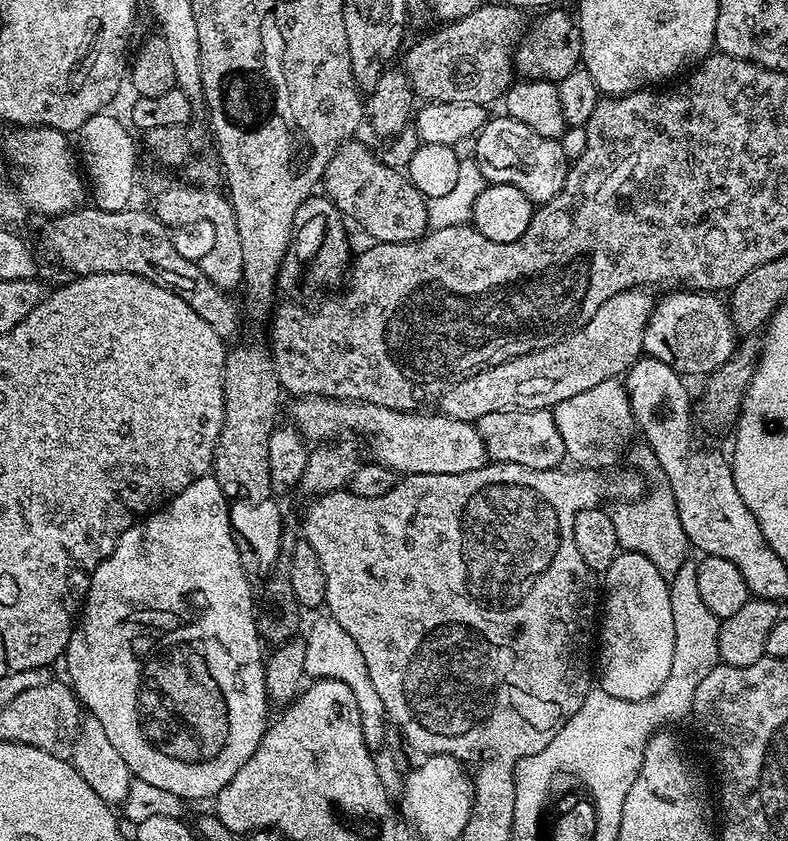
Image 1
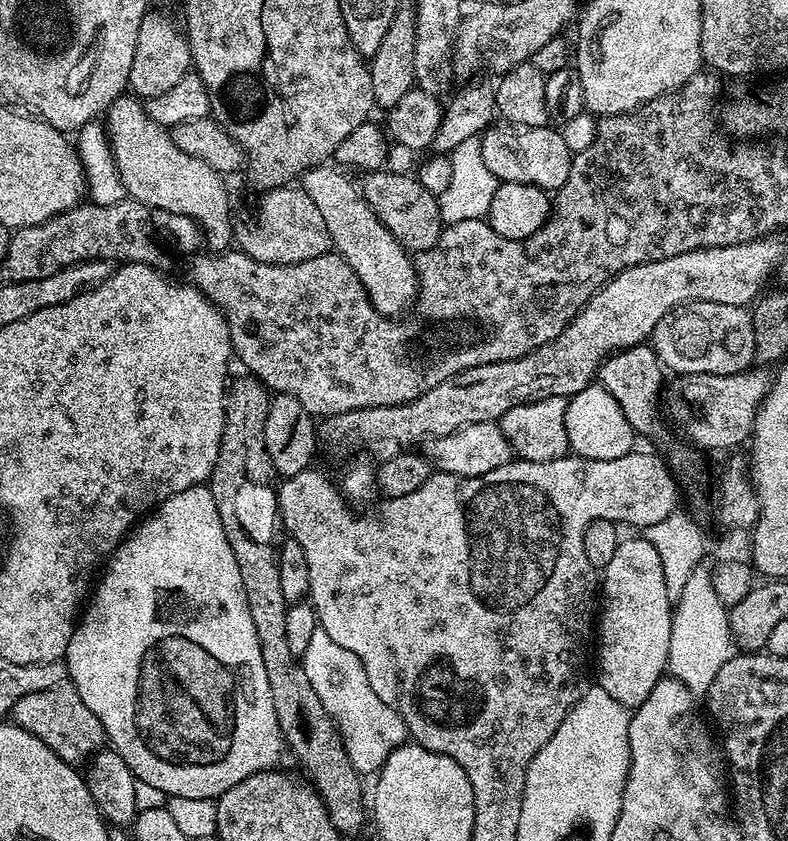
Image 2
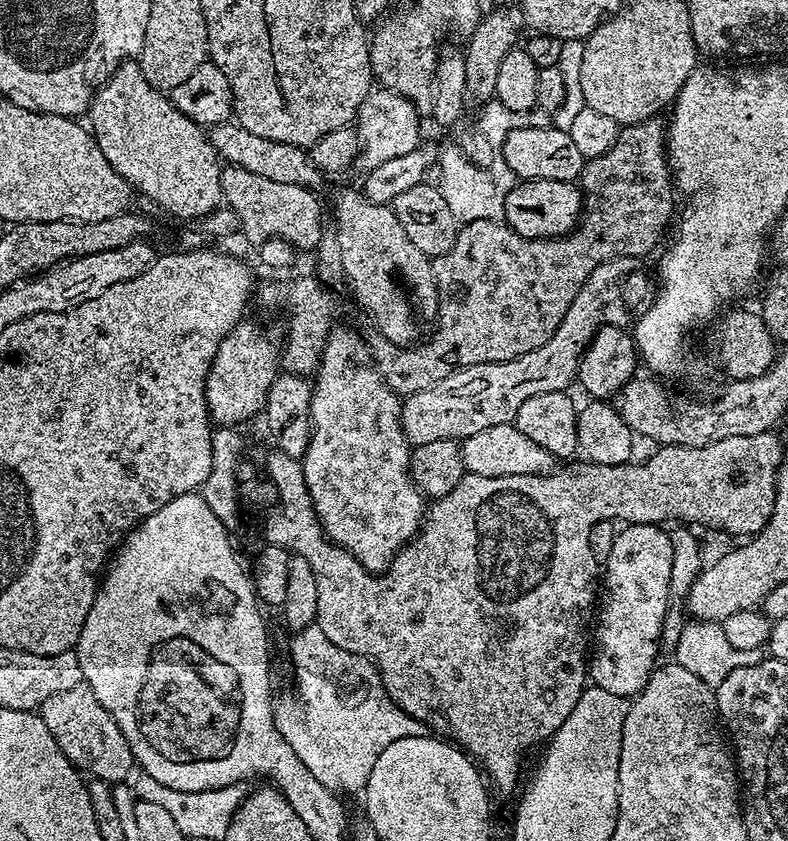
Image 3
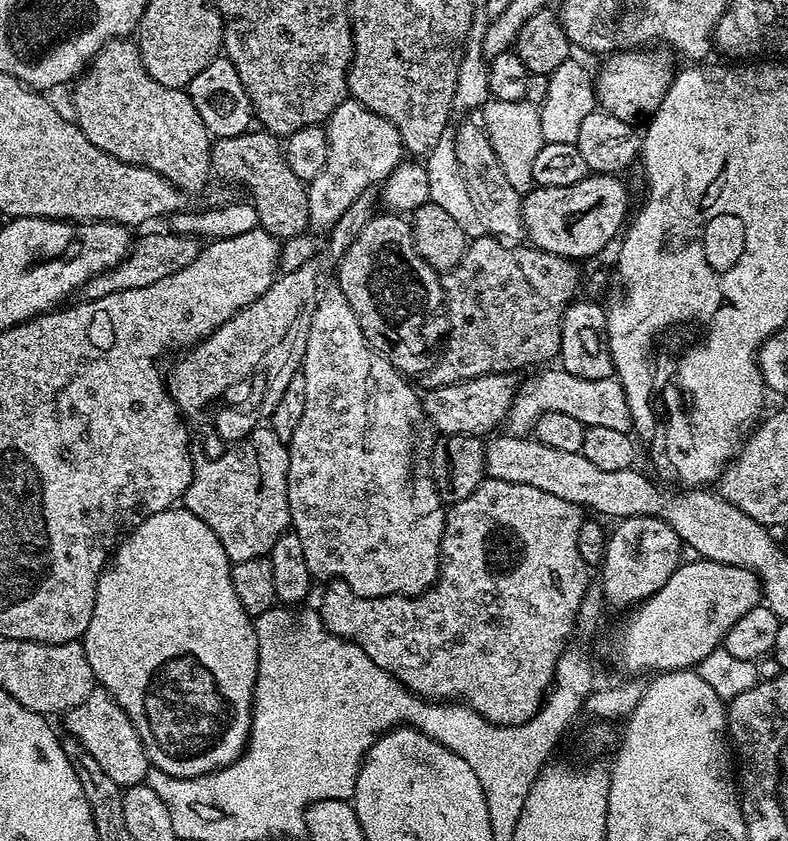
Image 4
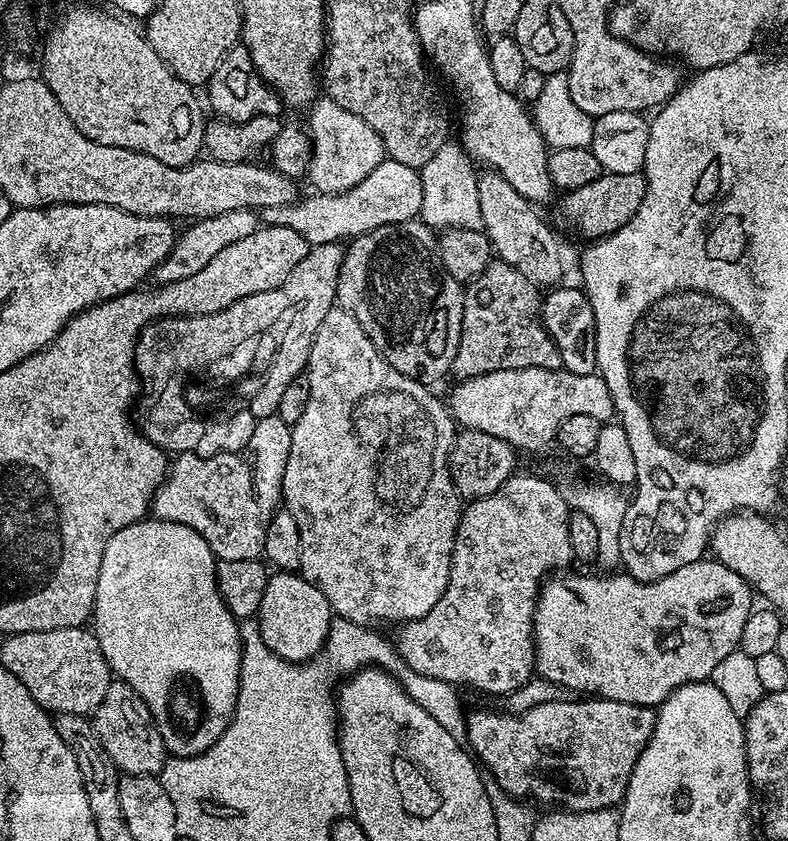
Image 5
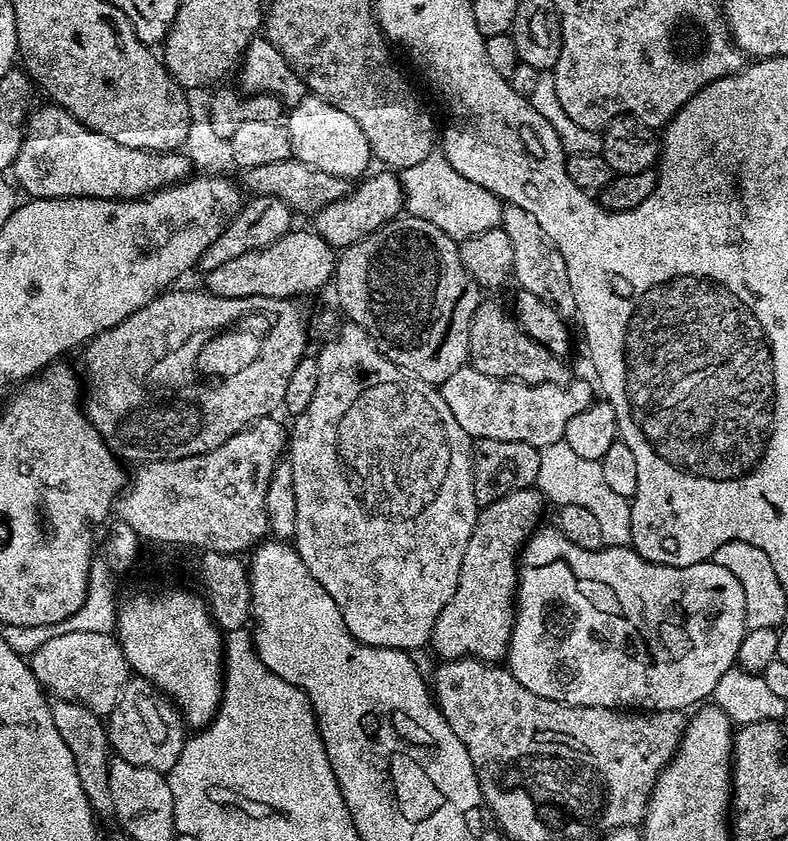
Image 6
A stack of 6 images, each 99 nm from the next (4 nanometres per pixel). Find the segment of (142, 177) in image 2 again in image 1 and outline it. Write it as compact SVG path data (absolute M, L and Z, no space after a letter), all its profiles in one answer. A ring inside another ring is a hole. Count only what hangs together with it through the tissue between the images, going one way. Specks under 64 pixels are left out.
M172 184L158 189L154 194L152 206L156 218L162 222L173 220L175 227L185 226L198 220L206 220L214 227L214 245L212 250L197 261L199 268L210 282L225 290L232 290L243 281L242 242L239 241L237 220L231 201L220 191L212 190L198 184Z

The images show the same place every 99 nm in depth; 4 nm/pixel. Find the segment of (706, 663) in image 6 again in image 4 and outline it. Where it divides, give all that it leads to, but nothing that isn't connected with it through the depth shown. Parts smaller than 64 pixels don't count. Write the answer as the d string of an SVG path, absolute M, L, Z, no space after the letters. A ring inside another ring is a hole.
M703 558L681 563L670 574L666 586L658 590L642 604L637 604L627 613L628 621L620 628L620 664L628 672L678 672L695 669L711 652L724 642L724 636L747 611L762 600L759 578L742 566L732 566Z

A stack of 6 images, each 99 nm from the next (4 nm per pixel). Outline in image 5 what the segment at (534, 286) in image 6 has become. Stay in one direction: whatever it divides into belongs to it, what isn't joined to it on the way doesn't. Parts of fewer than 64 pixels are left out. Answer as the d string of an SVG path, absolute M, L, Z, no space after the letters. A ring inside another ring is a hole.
M491 170L481 171L476 182L478 206L482 206L482 231L492 243L493 253L541 289L548 290L559 285L564 276L564 256L560 253L560 244L551 226L536 213L539 212L537 205L522 198L522 194L518 194L506 178Z

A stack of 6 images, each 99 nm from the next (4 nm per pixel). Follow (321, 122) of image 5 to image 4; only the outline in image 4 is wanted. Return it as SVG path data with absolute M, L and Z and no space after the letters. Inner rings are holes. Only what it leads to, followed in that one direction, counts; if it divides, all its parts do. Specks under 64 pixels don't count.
M346 99L326 121L328 153L322 172L307 181L308 222L313 233L326 234L346 214L350 202L362 194L362 190L383 182L395 170L406 153L404 143L395 125L372 112L354 99Z

